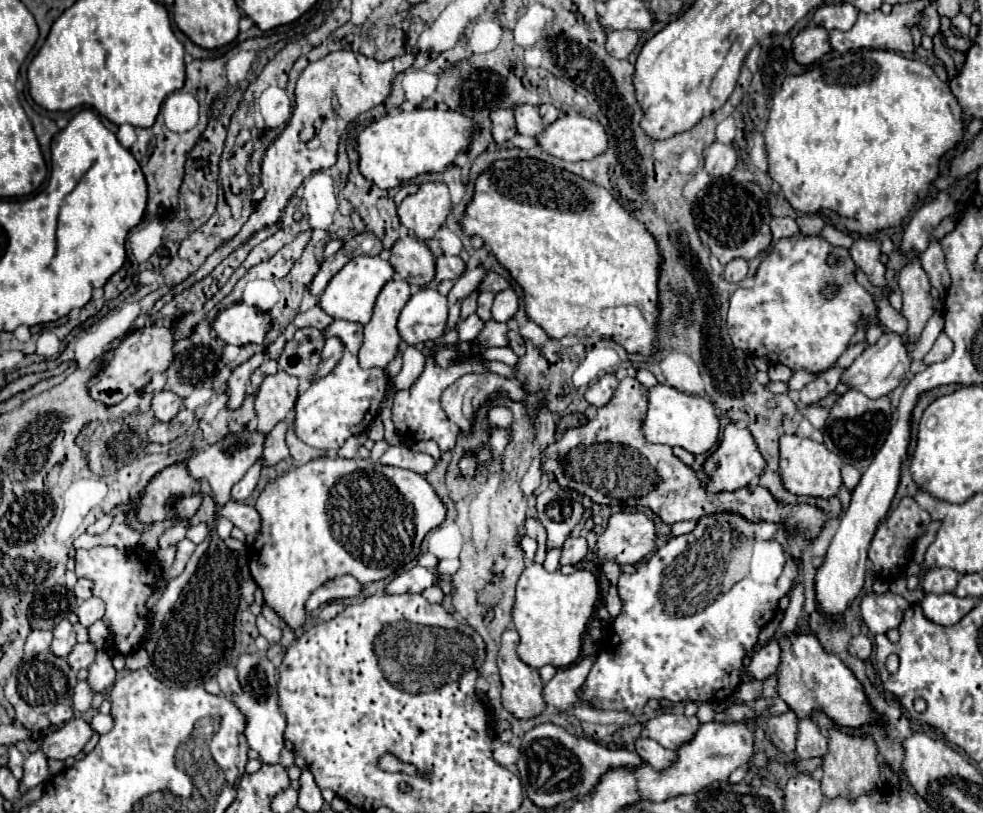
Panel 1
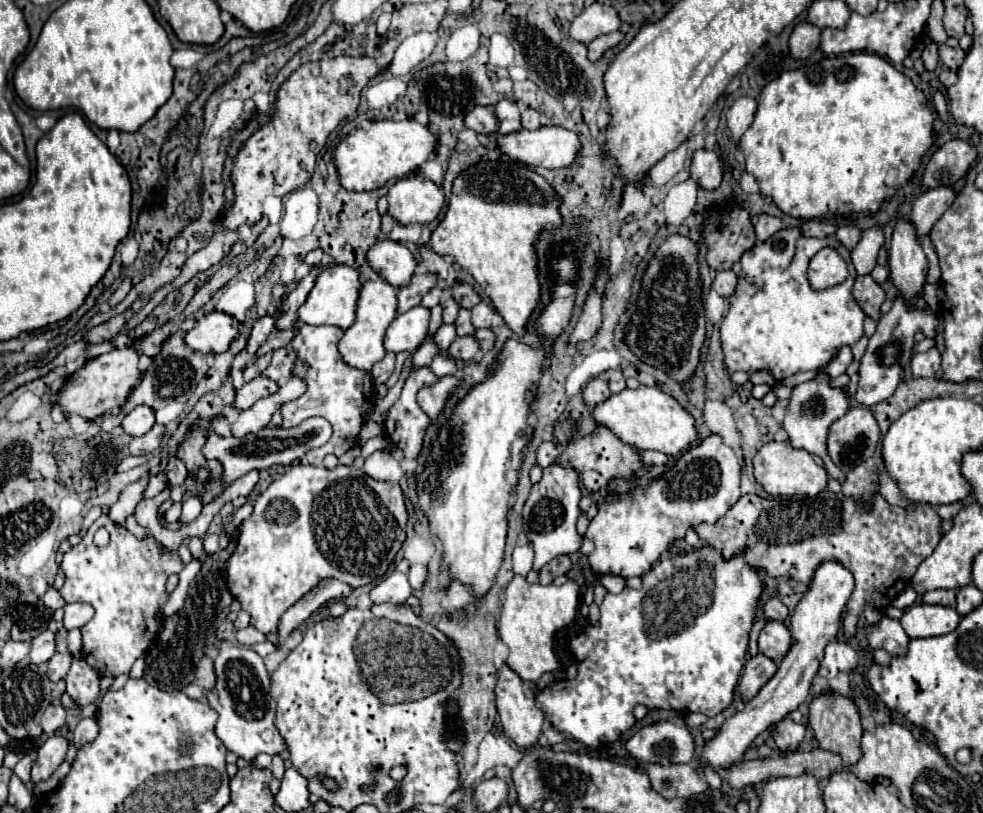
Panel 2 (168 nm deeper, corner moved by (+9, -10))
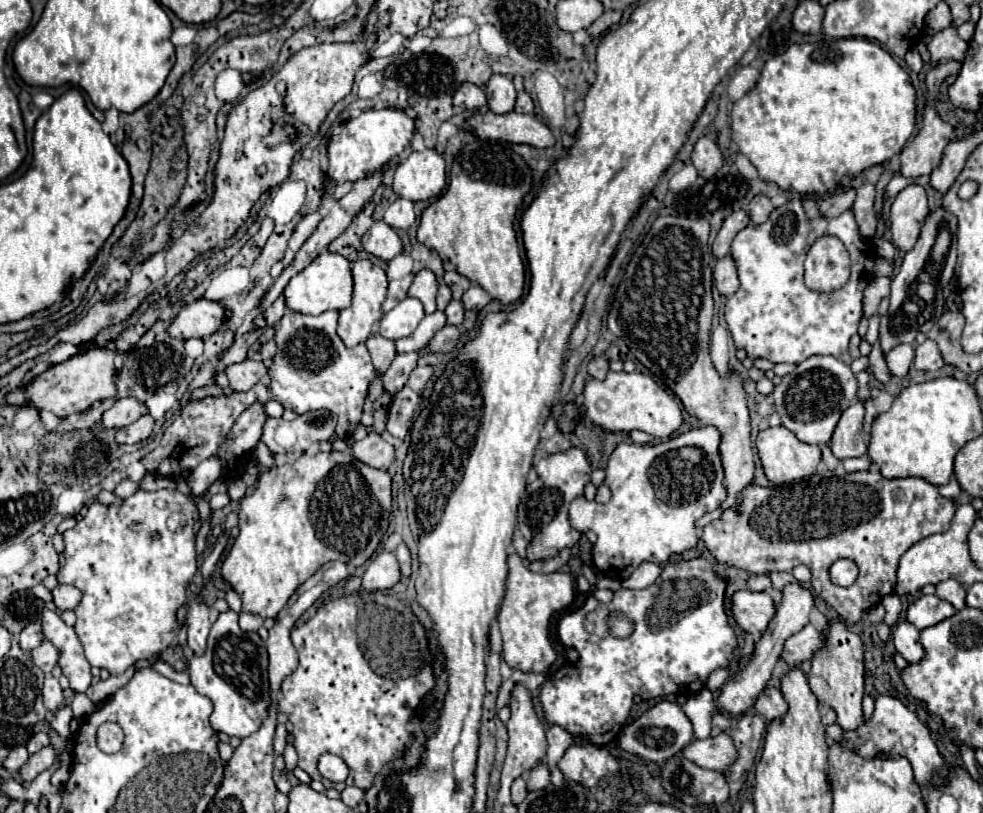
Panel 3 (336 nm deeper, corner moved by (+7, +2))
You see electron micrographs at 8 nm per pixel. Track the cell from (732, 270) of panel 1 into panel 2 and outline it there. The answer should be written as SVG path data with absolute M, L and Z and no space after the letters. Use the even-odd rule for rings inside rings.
M717 271L713 285L721 297L731 297L737 287L737 275L733 271Z

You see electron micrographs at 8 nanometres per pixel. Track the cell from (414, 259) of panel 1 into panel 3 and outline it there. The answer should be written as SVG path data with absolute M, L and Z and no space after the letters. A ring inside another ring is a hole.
M375 221L369 231L361 237L361 243L365 247L367 253L389 261L395 255L399 255L403 251L403 243L399 239L399 235L385 223L385 221Z

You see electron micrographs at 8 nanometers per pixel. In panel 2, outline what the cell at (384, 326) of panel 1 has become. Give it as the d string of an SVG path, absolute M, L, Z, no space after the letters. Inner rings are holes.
M365 281L359 293L357 321L353 327L345 331L343 339L339 341L339 353L343 361L355 369L371 371L373 365L385 357L383 337L395 315L397 315L397 289L387 281Z

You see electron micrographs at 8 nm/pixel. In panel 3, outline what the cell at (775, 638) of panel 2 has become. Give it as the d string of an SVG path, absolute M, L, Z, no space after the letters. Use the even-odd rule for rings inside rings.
M735 591L731 595L731 613L745 633L759 639L775 613L775 601L767 593Z

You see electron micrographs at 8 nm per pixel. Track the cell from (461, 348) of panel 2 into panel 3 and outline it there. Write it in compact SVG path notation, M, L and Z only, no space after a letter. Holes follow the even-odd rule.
M445 325L443 329L439 329L439 331L431 337L429 349L431 349L433 353L449 353L449 351L457 345L457 339L459 339L457 327Z

